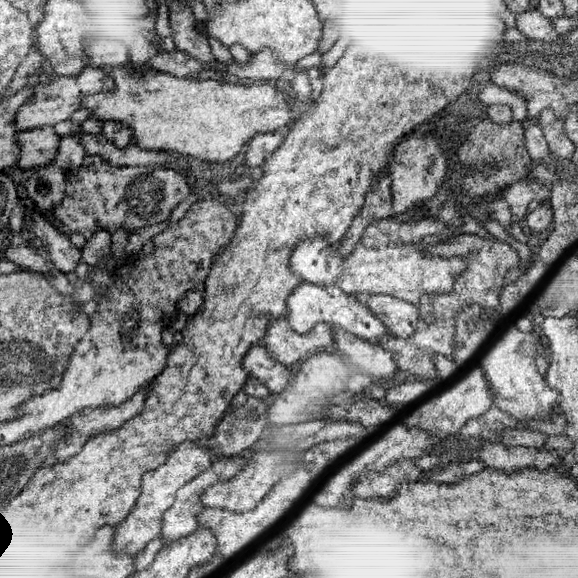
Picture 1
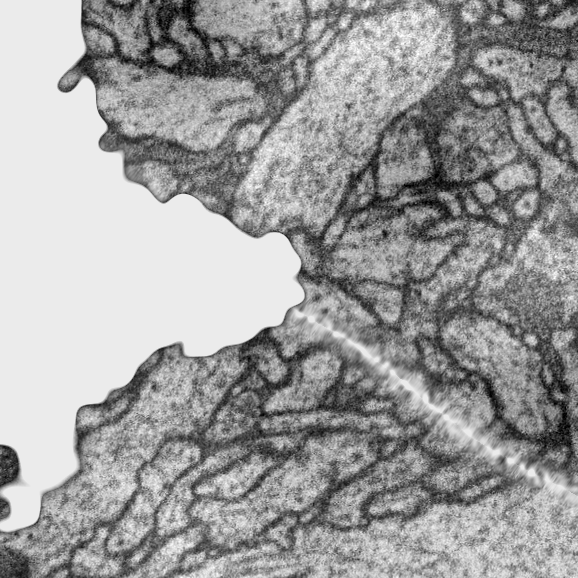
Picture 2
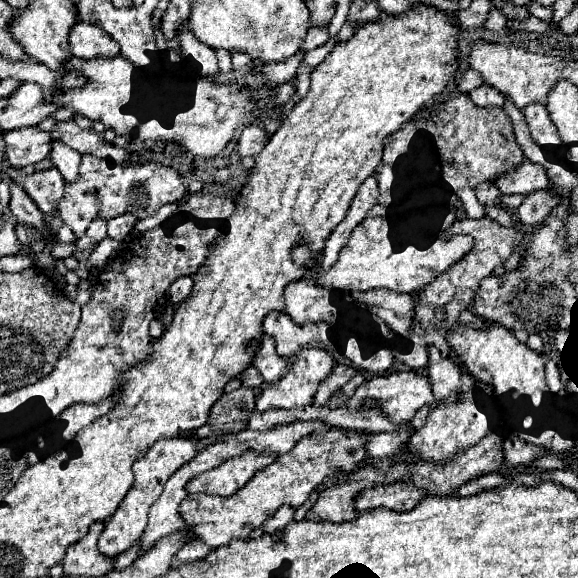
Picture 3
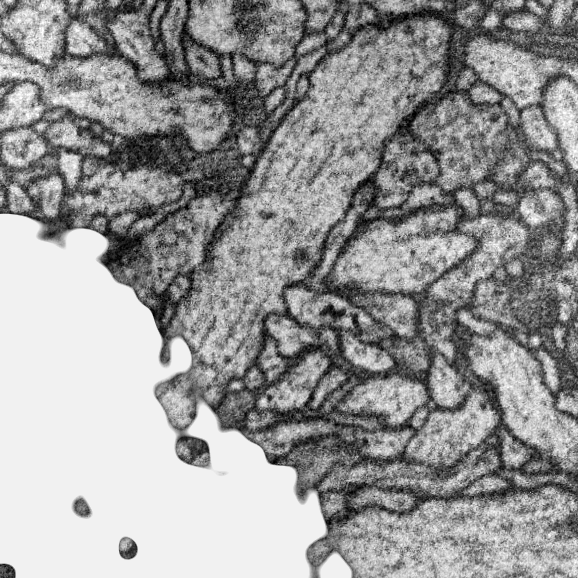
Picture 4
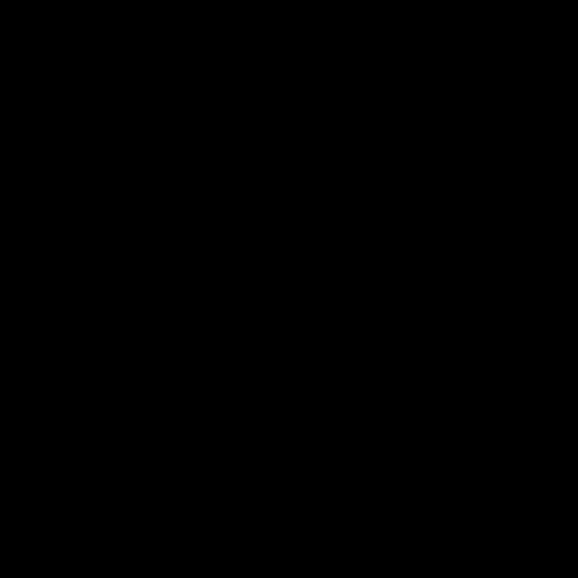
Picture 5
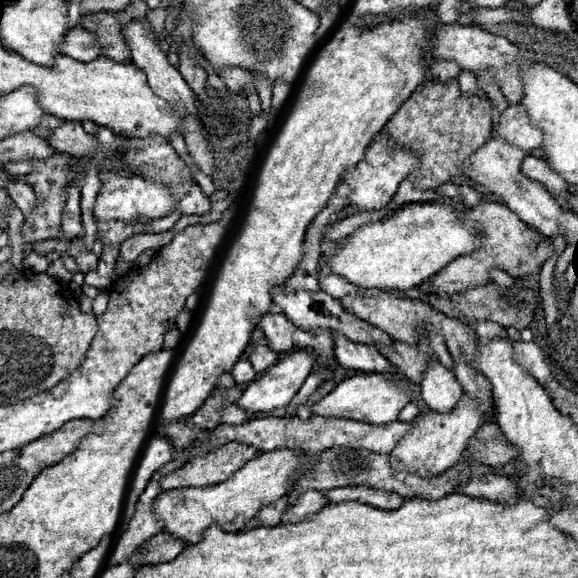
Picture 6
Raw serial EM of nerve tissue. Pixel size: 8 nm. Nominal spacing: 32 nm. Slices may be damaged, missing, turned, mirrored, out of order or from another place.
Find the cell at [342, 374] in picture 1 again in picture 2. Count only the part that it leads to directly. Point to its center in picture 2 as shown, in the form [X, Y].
[321, 370]

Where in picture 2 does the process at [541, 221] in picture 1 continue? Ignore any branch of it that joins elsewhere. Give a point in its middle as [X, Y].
[527, 207]

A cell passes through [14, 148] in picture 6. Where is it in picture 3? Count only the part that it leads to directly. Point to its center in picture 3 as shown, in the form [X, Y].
[25, 147]

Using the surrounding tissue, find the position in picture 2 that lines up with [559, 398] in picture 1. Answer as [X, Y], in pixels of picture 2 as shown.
[564, 409]

